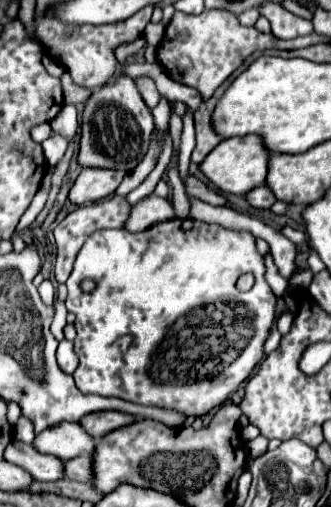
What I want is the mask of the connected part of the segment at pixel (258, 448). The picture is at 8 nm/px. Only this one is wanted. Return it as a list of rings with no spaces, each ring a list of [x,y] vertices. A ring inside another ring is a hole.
[[[258,436],[258,438],[248,442],[248,450],[250,450],[250,456],[256,458],[256,456],[260,456],[260,454],[264,454],[268,450],[268,440],[264,436]]]

